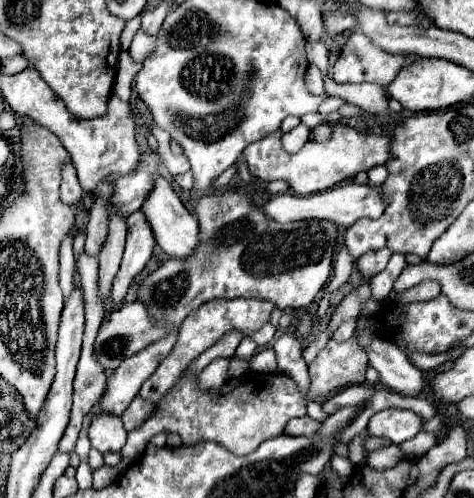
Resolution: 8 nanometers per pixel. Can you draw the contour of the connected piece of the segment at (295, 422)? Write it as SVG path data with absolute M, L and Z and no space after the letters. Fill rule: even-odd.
M299 417L299 419L291 419L289 425L285 427L287 435L313 435L319 429L319 421L307 417Z

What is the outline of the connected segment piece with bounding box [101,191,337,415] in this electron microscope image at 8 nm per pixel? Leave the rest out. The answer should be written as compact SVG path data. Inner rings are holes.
M227 191L223 195L201 197L195 205L199 219L199 245L185 259L169 259L157 271L139 283L141 303L153 321L167 323L167 333L161 341L141 349L125 359L109 377L103 411L123 413L139 395L143 381L147 381L167 353L175 347L179 325L183 319L207 303L209 299L255 297L269 299L277 307L305 309L313 303L331 275L333 249L337 243L337 225L331 221L295 221L277 223L261 215L245 195ZM229 219L233 225L229 225Z

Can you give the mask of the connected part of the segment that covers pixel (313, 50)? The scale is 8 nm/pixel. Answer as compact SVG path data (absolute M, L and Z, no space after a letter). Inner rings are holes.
M307 41L307 57L315 63L323 75L327 75L327 47L323 41Z

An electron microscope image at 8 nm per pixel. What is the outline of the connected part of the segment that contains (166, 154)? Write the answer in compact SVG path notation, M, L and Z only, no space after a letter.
M153 125L153 135L155 135L157 143L159 143L159 149L157 149L159 159L161 159L161 163L167 167L167 171L169 171L171 175L187 173L187 171L189 171L189 159L187 159L183 153L181 153L181 155L173 155L171 149L169 149L169 137L167 137L165 133L159 133L159 129L157 129L155 125Z

